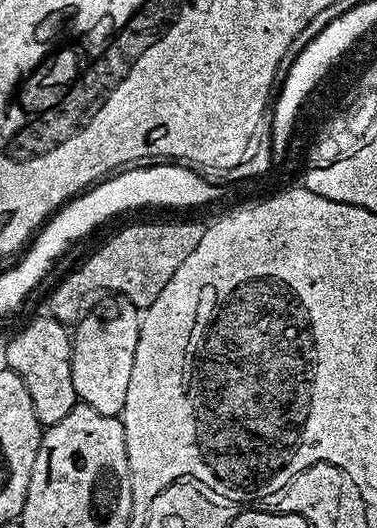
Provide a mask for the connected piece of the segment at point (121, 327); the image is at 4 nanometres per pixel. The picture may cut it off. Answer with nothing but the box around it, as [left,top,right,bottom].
[72,298,141,416]

